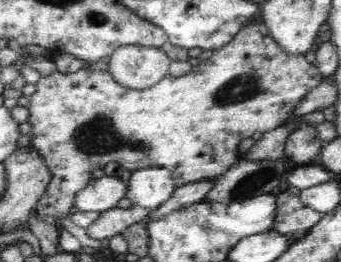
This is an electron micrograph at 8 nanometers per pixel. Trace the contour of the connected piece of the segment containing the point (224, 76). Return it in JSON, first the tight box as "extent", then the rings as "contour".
{"extent":[27,22,323,219],"contour":[[[264,22],[243,27],[231,42],[187,74],[181,77],[167,74],[155,86],[143,90],[119,85],[107,69],[91,71],[84,67],[77,73],[63,74],[57,70],[43,76],[35,84],[35,93],[28,97],[27,123],[31,125],[30,145],[46,157],[54,175],[36,203],[36,210],[54,219],[58,215],[69,217],[78,193],[110,162],[117,162],[124,171],[139,170],[143,166],[167,169],[176,186],[216,179],[241,160],[238,147],[243,139],[285,124],[295,105],[322,84],[323,78],[303,55],[287,54],[269,34]]]}

